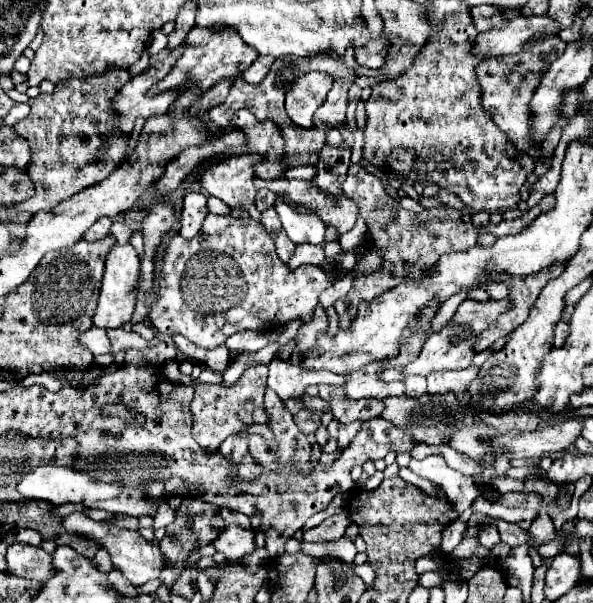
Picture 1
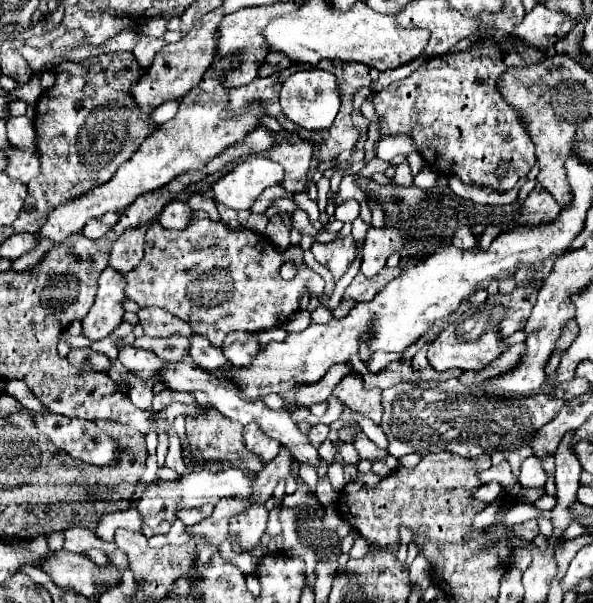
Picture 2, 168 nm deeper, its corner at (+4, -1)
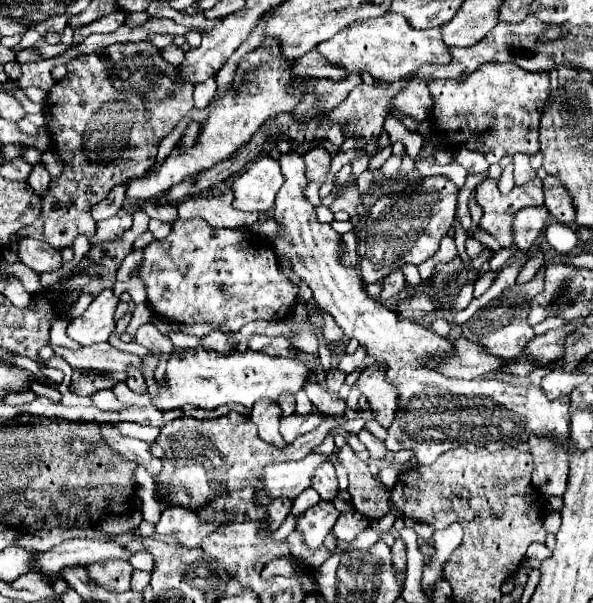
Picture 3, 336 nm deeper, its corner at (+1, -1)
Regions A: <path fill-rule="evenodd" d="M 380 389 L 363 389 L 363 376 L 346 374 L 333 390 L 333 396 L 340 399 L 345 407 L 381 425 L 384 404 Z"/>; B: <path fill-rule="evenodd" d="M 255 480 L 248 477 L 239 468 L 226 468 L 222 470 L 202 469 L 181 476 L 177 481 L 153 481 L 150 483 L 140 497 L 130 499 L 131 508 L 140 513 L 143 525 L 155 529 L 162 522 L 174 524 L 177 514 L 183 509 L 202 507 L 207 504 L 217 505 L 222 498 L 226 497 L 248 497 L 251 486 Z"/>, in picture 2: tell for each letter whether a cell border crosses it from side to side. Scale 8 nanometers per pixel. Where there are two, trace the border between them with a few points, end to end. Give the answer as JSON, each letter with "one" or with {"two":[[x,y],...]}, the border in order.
{"A":"one","B":"one"}

